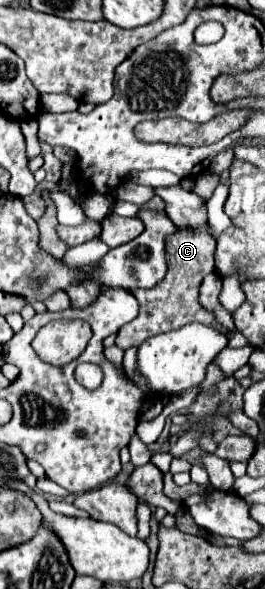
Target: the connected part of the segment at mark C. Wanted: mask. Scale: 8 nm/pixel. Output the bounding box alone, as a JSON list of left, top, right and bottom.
[116,226,226,350]

